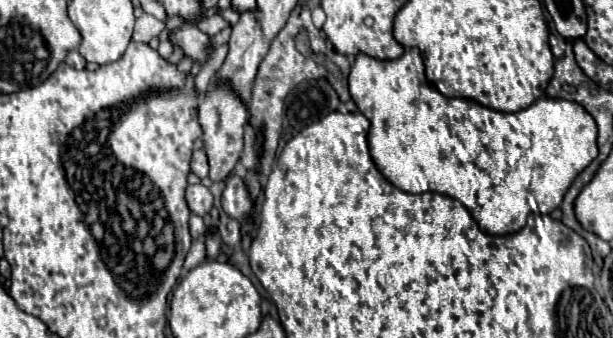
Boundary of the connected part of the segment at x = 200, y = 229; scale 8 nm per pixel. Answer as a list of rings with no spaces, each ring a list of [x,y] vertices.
[[[191,214],[189,220],[189,229],[191,237],[196,239],[201,235],[204,235],[207,228],[202,217]]]

